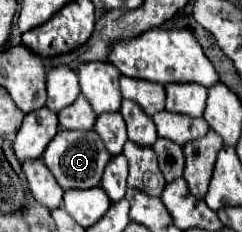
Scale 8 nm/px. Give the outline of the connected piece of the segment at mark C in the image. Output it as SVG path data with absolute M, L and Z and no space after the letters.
M58 131L56 137L48 143L44 155L44 163L54 173L56 181L62 189L90 189L96 187L102 179L104 167L110 161L110 155L106 157L104 143L100 141L100 135L96 131Z

